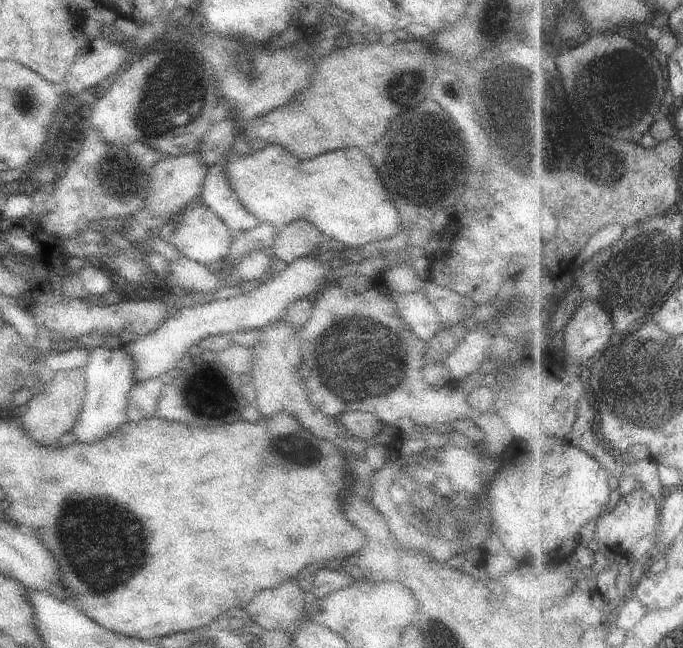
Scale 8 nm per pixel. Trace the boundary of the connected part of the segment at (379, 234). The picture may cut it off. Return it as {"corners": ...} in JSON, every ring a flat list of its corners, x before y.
{"corners":[[266,145,262,150,253,150,247,157,240,157,238,152,236,155,227,155,225,175,229,176,229,183,243,206,256,215,257,219,277,227,304,219,317,226,328,240,338,240,352,249,372,241,391,239,401,229,402,220,398,208,396,204,392,204,390,192,384,188,384,182,378,176,372,158,358,148,346,148,305,161,280,145]]}

